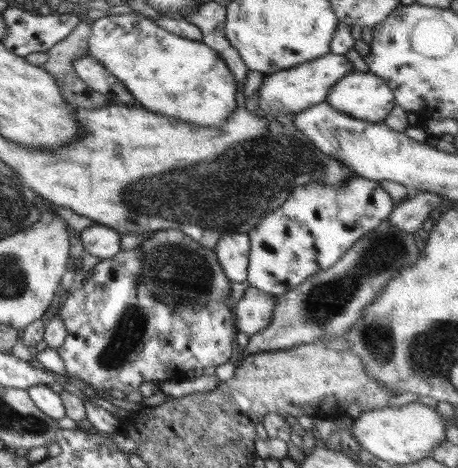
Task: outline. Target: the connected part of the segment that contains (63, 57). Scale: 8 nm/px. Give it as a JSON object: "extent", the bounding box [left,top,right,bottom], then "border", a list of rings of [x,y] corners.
{"extent":[41,21,109,109],"border":[[[80,21],[67,38],[60,40],[45,52],[48,55],[48,61],[41,66],[55,79],[64,100],[75,109],[97,109],[109,104],[108,98],[104,94],[93,90],[76,75],[72,65],[76,58],[88,53],[88,39],[91,37],[91,31],[91,26]]]}

